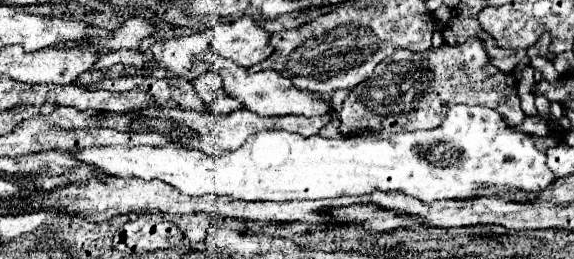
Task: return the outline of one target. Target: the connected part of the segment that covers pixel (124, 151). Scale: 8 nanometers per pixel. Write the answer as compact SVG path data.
M456 104L448 110L442 126L434 130L420 132L400 132L392 134L386 140L372 140L366 136L338 136L338 138L322 138L322 136L300 136L284 130L264 130L260 134L250 136L238 150L222 152L216 156L202 154L200 150L168 144L168 146L140 146L140 148L84 148L74 152L78 160L104 170L110 176L132 178L138 176L142 180L162 180L182 194L188 196L230 196L238 200L320 200L320 198L338 198L344 194L360 196L368 194L376 188L380 190L402 190L418 200L430 202L440 198L470 198L476 196L474 190L484 184L494 184L498 190L522 190L526 198L536 198L540 192L554 182L554 174L546 166L546 154L532 146L528 134L508 128L504 118L486 106L464 106Z

